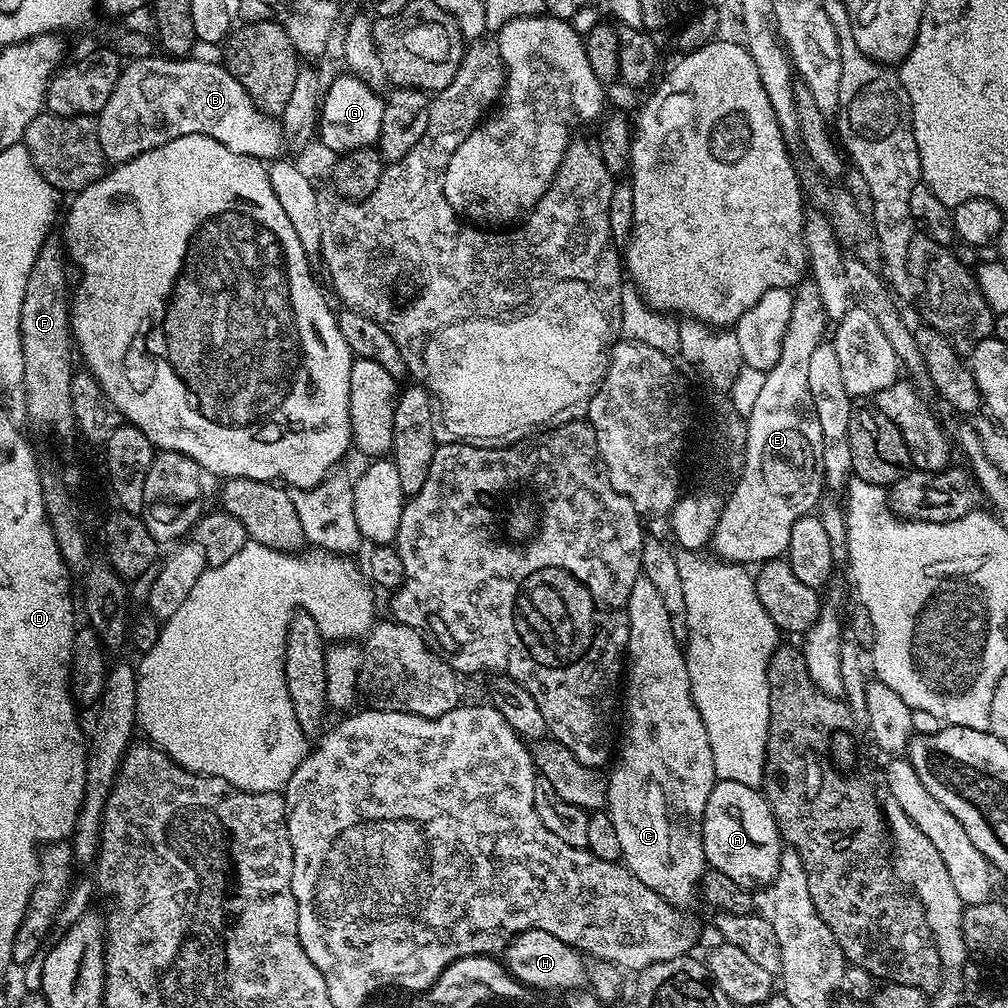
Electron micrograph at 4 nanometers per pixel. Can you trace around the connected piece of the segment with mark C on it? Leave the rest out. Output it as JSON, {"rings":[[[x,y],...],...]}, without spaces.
{"rings":[[[643,578],[636,580],[630,590],[628,599],[628,650],[626,653],[626,682],[632,685],[628,693],[628,712],[632,715],[632,729],[623,737],[624,749],[619,749],[618,759],[615,761],[616,769],[612,776],[607,777],[608,781],[608,802],[606,813],[613,822],[614,829],[617,830],[618,841],[621,843],[621,854],[623,863],[654,894],[658,894],[667,904],[671,904],[677,910],[685,910],[692,903],[697,903],[700,891],[700,880],[706,871],[706,861],[704,859],[704,839],[702,838],[702,826],[704,825],[704,811],[706,802],[710,798],[710,790],[716,785],[716,771],[714,770],[714,754],[710,754],[710,738],[706,738],[706,726],[698,714],[698,710],[692,701],[692,683],[688,677],[688,661],[685,649],[681,641],[674,638],[674,630],[670,630],[670,614],[666,614],[666,606],[662,602],[662,597],[658,594],[658,589],[653,583]]]}

